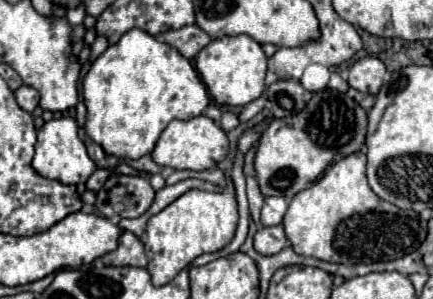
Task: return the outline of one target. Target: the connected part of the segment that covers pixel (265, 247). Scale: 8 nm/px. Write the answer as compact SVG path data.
M271 226L271 228L261 228L255 234L255 250L263 256L271 256L277 254L279 250L283 250L287 244L283 226Z

